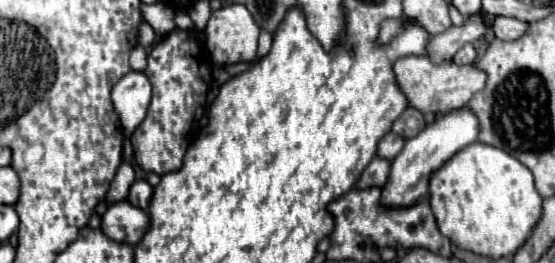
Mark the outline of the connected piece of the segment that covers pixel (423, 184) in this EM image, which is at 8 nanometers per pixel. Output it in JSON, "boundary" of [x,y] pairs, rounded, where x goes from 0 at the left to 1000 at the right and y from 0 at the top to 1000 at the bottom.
{"boundary":[[[841,403],[813,418],[809,433],[787,441],[784,464],[769,471],[748,525],[733,532],[726,570],[708,608],[701,692],[690,707],[686,768],[694,768],[694,783],[741,783],[744,768],[766,753],[766,738],[773,730],[777,662],[787,654],[805,608],[813,608],[841,548],[859,540],[863,494],[867,487],[863,487],[859,441]]]}

